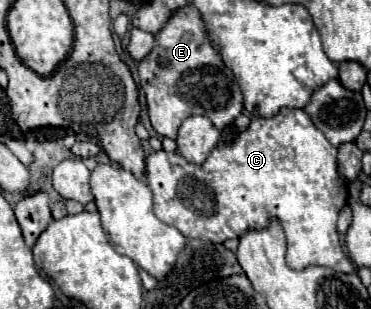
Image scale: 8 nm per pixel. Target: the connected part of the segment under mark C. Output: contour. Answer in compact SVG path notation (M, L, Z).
M281 108L269 118L251 116L249 128L239 132L231 144L219 144L203 164L191 164L177 152L165 150L151 152L145 164L155 216L165 224L175 226L183 236L219 244L229 238L239 238L245 230L259 230L271 220L277 220L287 236L287 264L293 270L325 266L343 274L355 272L355 264L347 256L337 232L339 210L349 198L347 182L337 168L337 148L327 142L323 132L311 124L311 118L303 110Z

